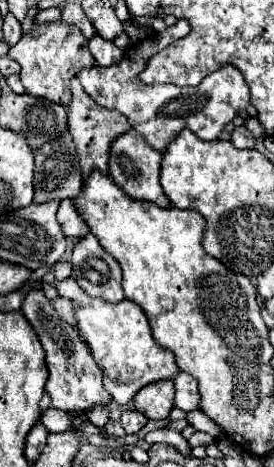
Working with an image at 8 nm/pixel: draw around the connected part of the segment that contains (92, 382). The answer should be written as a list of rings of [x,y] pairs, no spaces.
[[[33,288],[25,296],[21,312],[33,326],[33,330],[39,336],[39,342],[47,354],[45,360],[47,360],[47,368],[49,368],[49,380],[47,380],[45,390],[51,396],[51,406],[65,410],[65,412],[85,412],[91,406],[95,406],[97,402],[109,404],[111,396],[103,388],[103,374],[101,374],[99,366],[95,364],[91,352],[79,340],[77,332],[59,318],[57,310],[47,300],[47,296],[43,294],[41,288]]]

